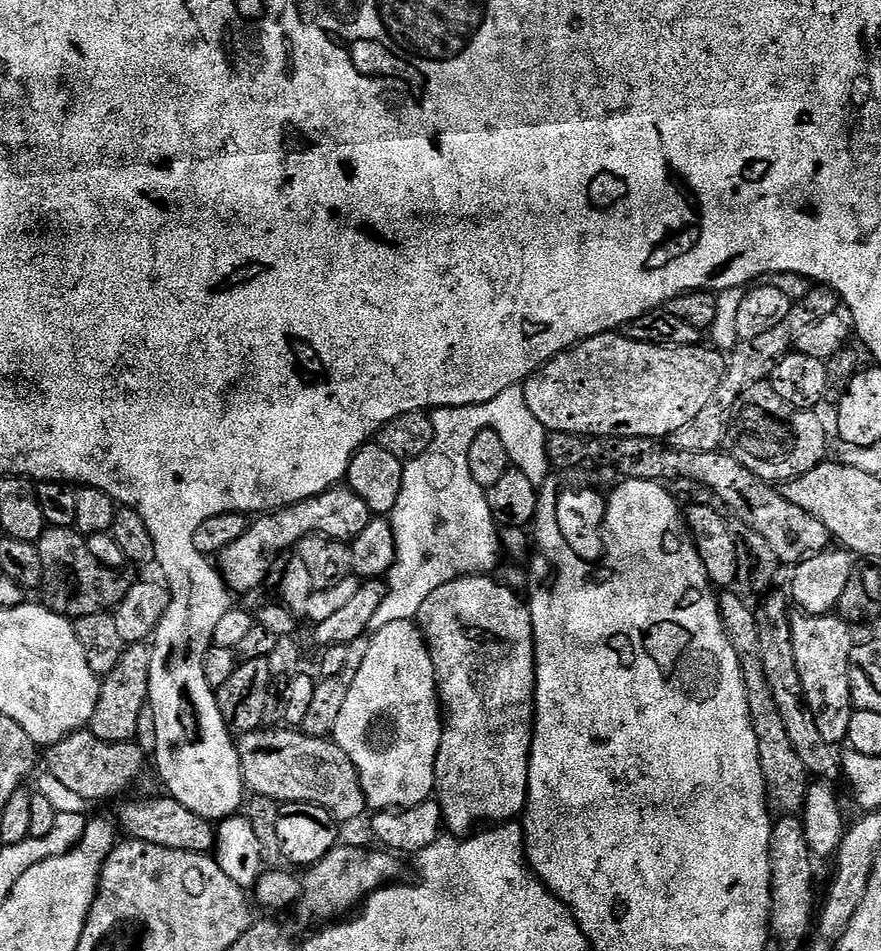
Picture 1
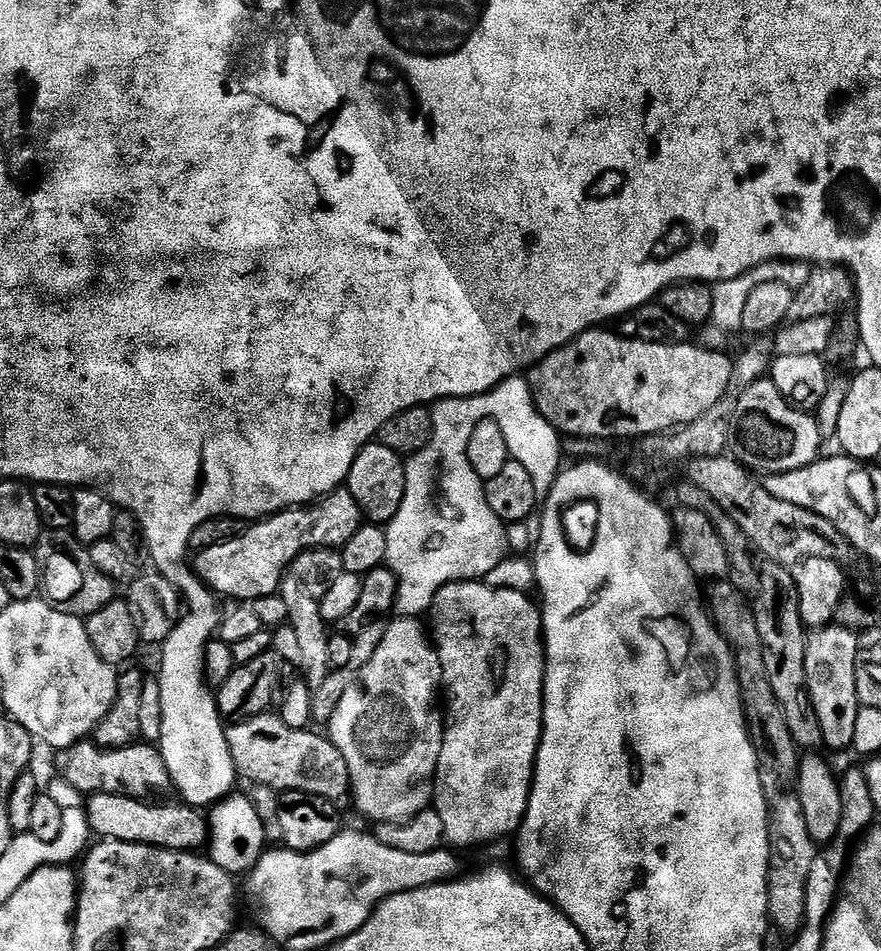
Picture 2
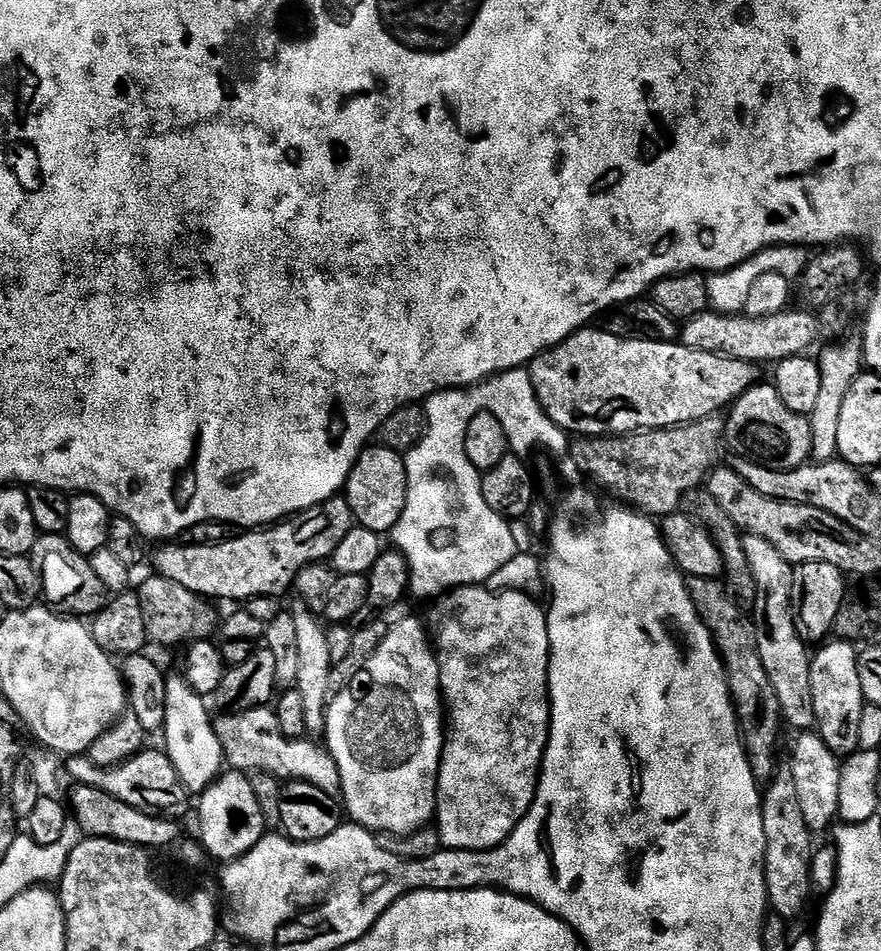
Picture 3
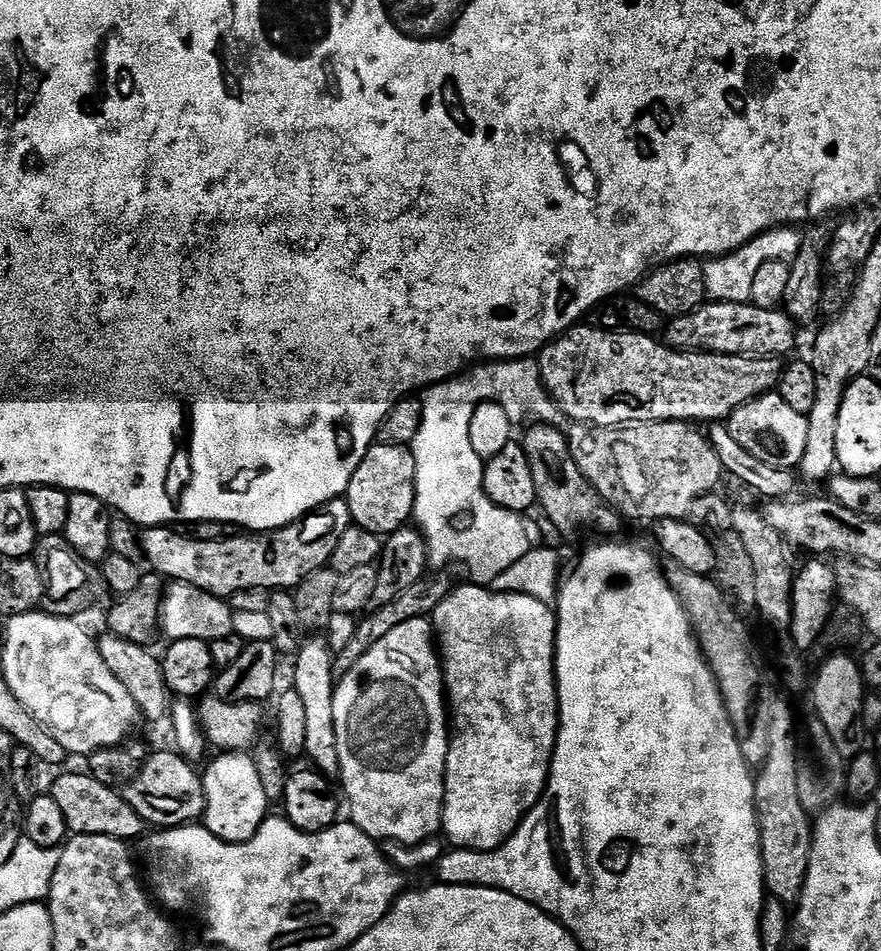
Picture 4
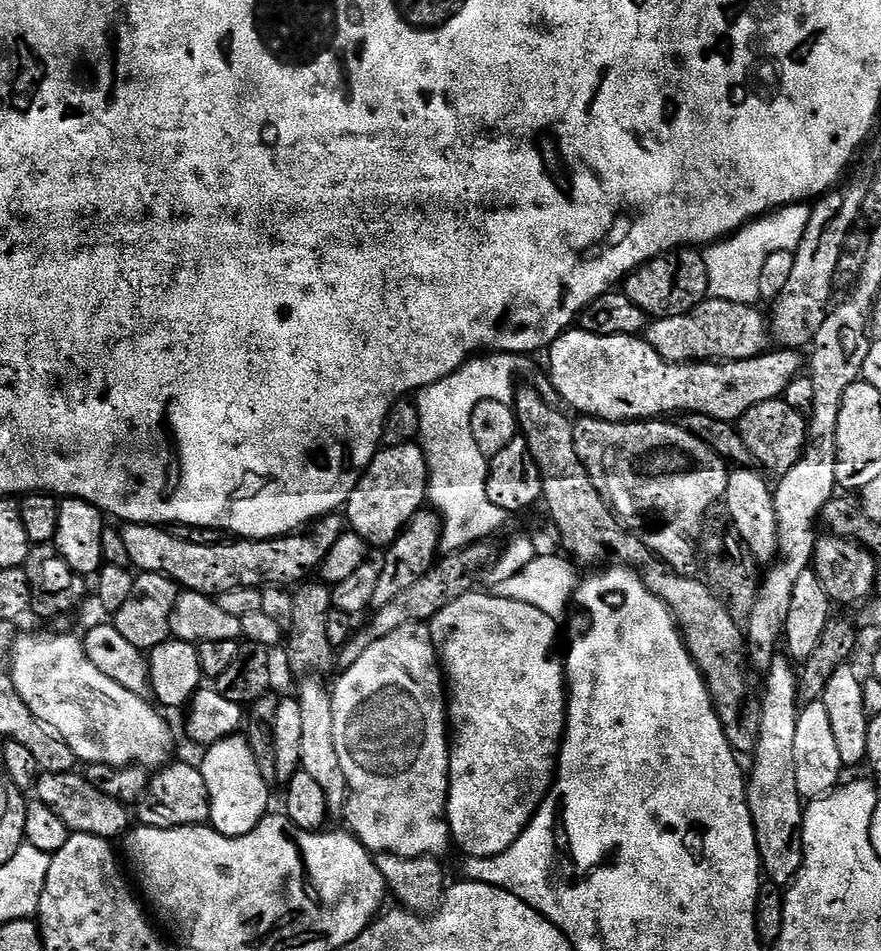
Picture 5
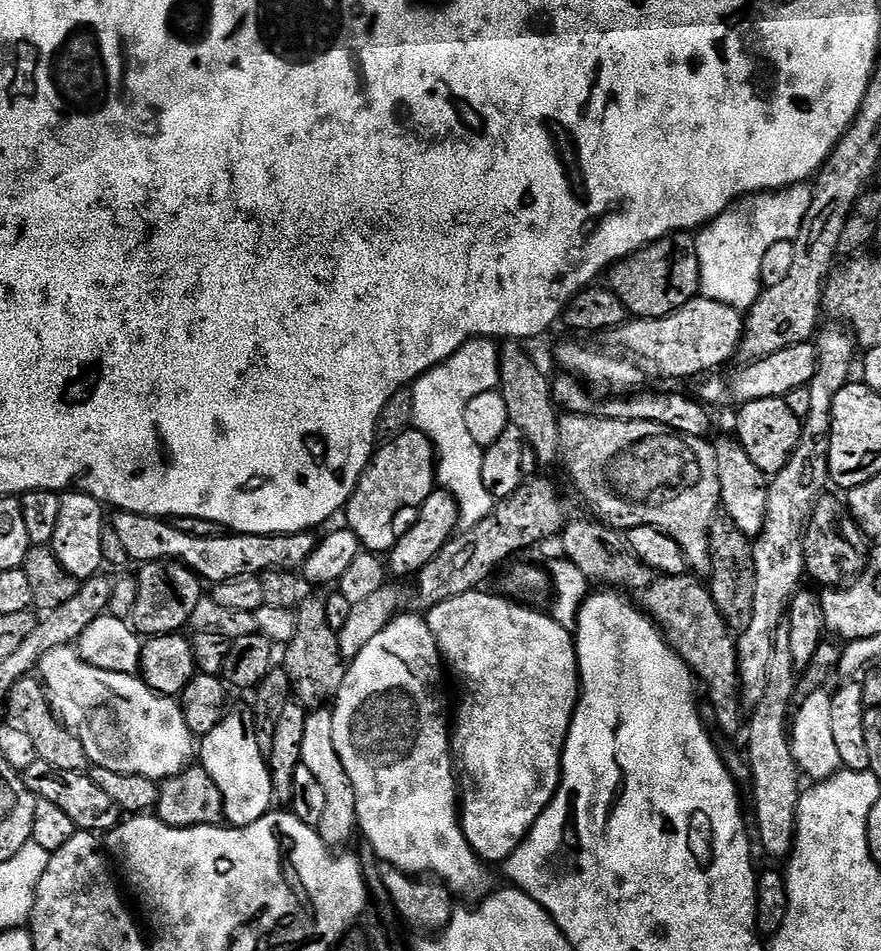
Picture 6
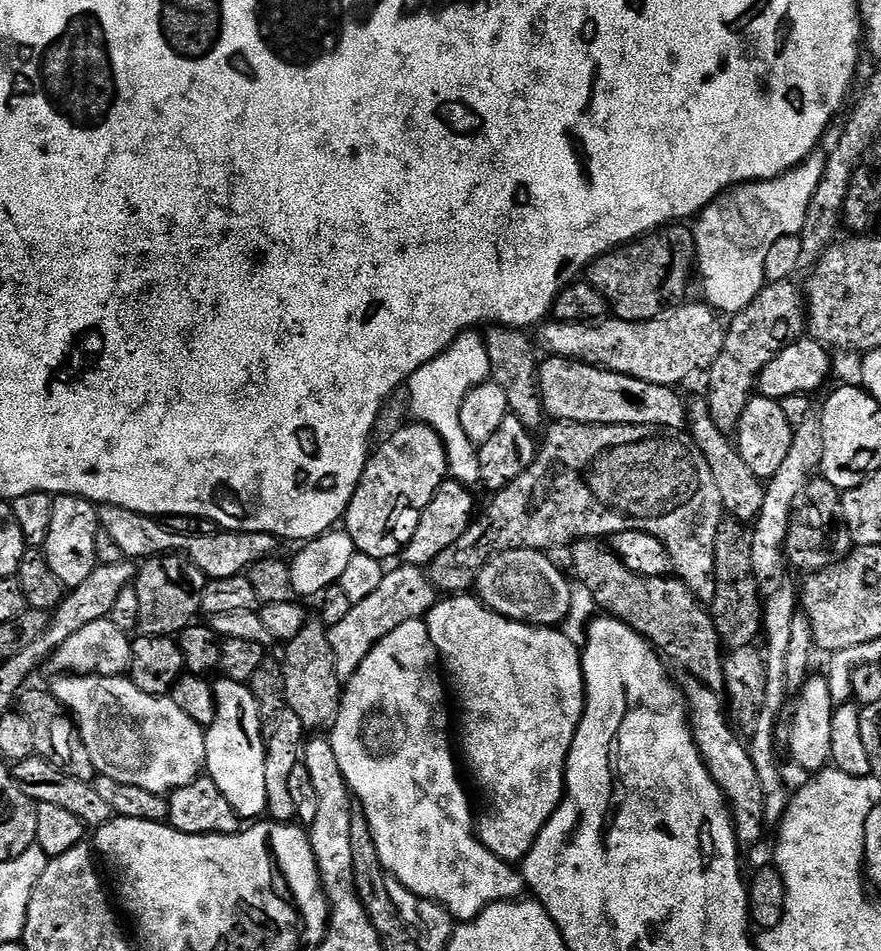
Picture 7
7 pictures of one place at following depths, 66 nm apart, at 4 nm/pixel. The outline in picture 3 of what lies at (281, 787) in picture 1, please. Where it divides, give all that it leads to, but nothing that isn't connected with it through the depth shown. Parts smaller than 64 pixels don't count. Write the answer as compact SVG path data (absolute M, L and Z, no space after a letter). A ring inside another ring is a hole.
M271 707L251 708L245 712L225 711L215 717L214 727L229 769L245 774L269 772L281 782L305 780L326 790L326 794L341 795L338 762L334 762L327 747L320 745L319 748L312 738L287 736Z

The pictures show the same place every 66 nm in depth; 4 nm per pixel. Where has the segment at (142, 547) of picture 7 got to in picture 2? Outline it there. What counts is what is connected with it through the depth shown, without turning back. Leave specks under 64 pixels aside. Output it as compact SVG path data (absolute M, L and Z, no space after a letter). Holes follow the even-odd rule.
M341 486L311 504L277 512L275 516L261 519L245 527L248 529L245 530L244 536L242 532L230 540L222 541L218 546L199 549L195 553L196 564L194 556L194 571L216 593L217 597L229 596L230 599L236 600L232 602L251 602L263 596L275 596L281 591L280 579L286 576L298 554L310 548L343 549L344 544L350 542L354 534L358 534L365 520L364 511L360 509L358 502L354 502L354 494L350 494L347 487Z

